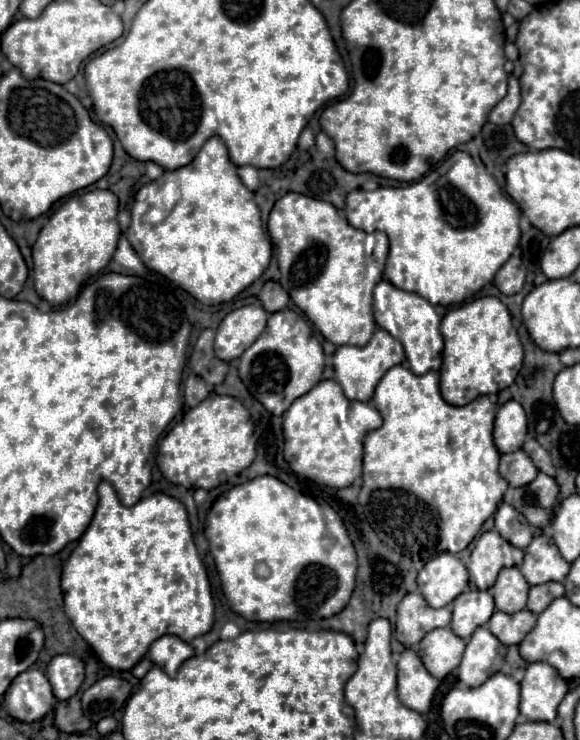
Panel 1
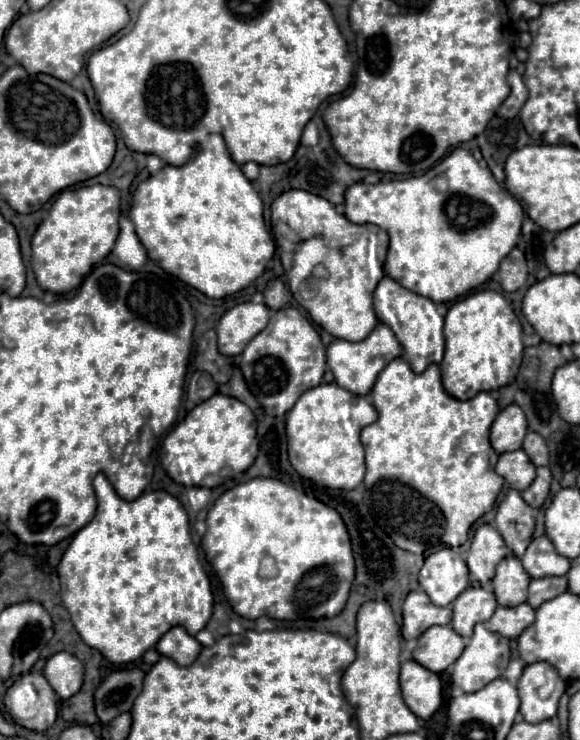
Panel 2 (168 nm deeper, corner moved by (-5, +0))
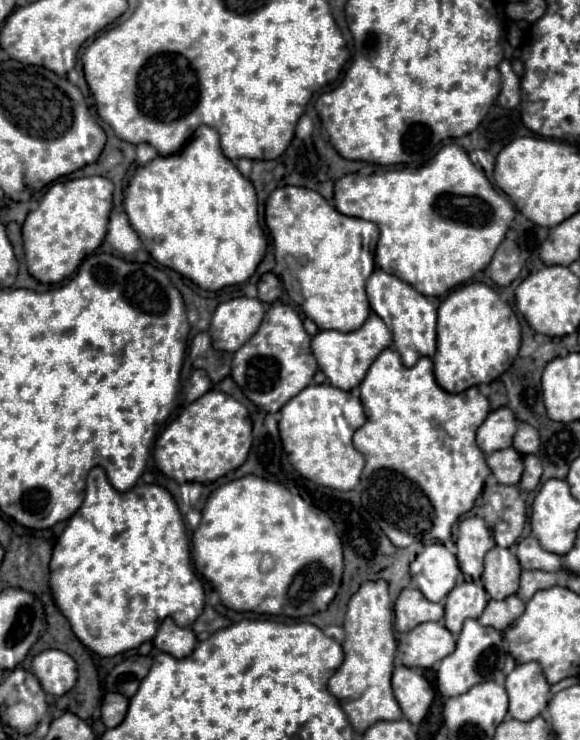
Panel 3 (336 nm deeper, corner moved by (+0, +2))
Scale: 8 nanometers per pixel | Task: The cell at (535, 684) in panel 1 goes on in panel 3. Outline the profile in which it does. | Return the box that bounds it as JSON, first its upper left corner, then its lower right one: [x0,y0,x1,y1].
[506,662,550,722]

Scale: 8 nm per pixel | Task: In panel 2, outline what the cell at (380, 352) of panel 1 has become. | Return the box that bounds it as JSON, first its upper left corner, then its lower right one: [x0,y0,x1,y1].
[327,322,403,396]

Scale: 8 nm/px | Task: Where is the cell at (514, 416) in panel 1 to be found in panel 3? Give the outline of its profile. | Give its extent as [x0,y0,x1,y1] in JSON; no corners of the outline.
[476,408,516,456]

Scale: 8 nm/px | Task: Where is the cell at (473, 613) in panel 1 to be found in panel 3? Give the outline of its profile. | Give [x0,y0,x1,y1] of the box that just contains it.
[444,582,488,634]

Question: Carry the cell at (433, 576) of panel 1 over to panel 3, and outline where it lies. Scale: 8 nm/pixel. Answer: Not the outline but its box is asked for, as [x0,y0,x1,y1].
[410,542,460,602]

